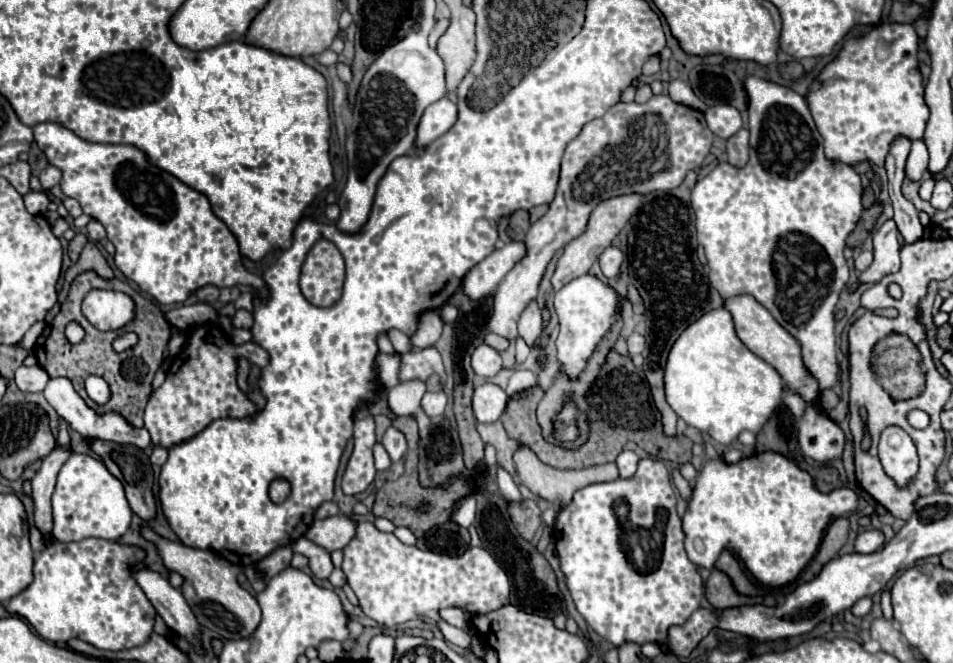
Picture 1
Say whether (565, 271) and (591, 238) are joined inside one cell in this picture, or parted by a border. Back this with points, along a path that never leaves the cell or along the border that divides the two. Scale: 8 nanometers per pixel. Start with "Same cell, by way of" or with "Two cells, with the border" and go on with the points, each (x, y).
Same cell, by way of (578, 256)

